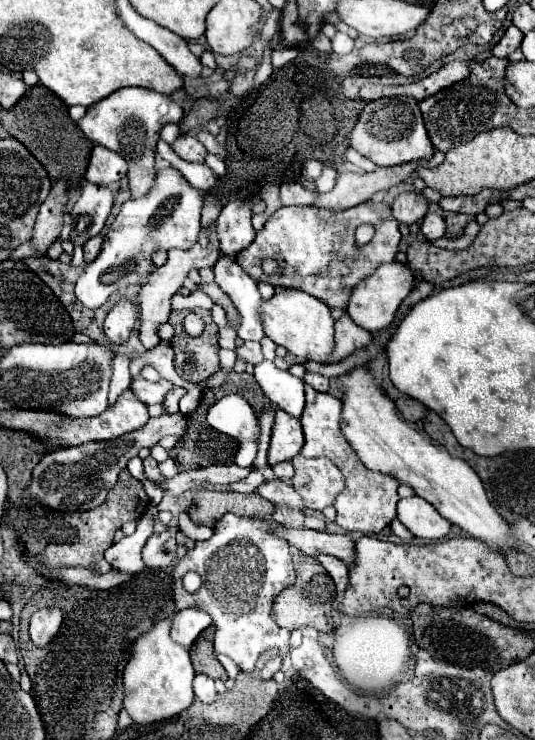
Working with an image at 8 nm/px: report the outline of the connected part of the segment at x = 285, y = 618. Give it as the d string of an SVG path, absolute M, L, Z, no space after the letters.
M298 555L294 559L296 567L296 581L294 585L282 589L282 593L276 597L274 607L272 607L272 617L280 627L286 627L290 631L302 629L302 627L314 627L318 631L332 631L330 623L330 611L332 611L332 601L336 597L334 581L326 573L326 569L318 563L316 557L308 555Z

